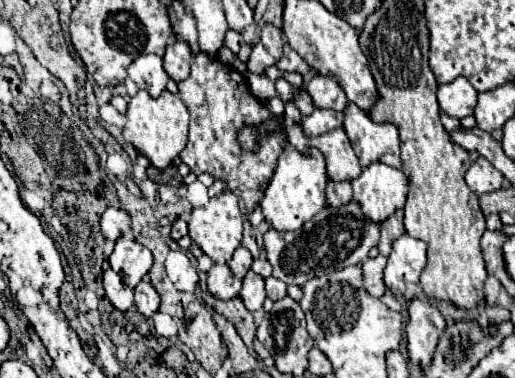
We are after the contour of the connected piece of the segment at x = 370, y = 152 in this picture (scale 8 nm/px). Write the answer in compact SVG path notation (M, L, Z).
M351 103L345 109L345 133L361 167L367 167L375 161L397 169L401 167L399 133L395 125L373 123L367 113Z

